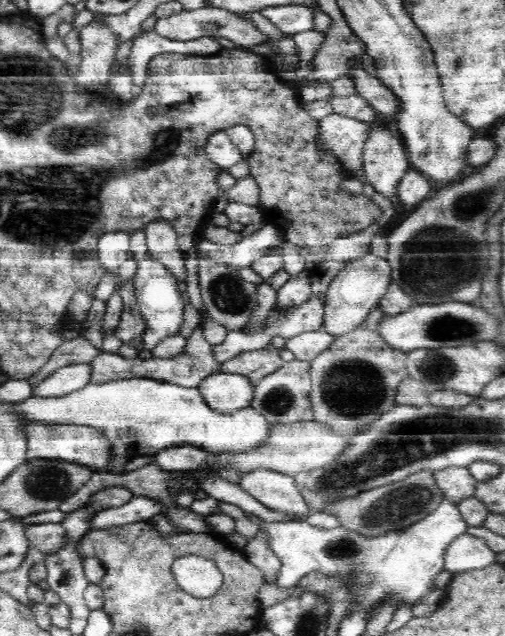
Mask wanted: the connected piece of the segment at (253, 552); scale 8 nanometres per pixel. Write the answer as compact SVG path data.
M259 531L242 549L247 561L258 567L264 575L266 583L273 583L276 575L282 571L282 562L270 549L265 533Z

